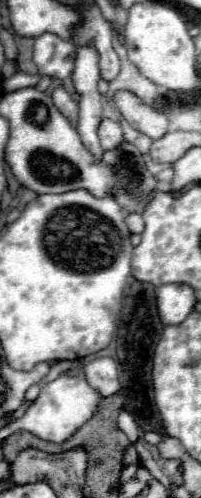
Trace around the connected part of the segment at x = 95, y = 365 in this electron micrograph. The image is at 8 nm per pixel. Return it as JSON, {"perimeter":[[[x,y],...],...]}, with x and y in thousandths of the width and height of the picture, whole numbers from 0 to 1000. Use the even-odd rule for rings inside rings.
{"perimeter":[[[468,719],[458,727],[418,731],[418,747],[438,767],[488,779],[507,795],[557,795],[607,783],[587,735],[557,719]]]}

